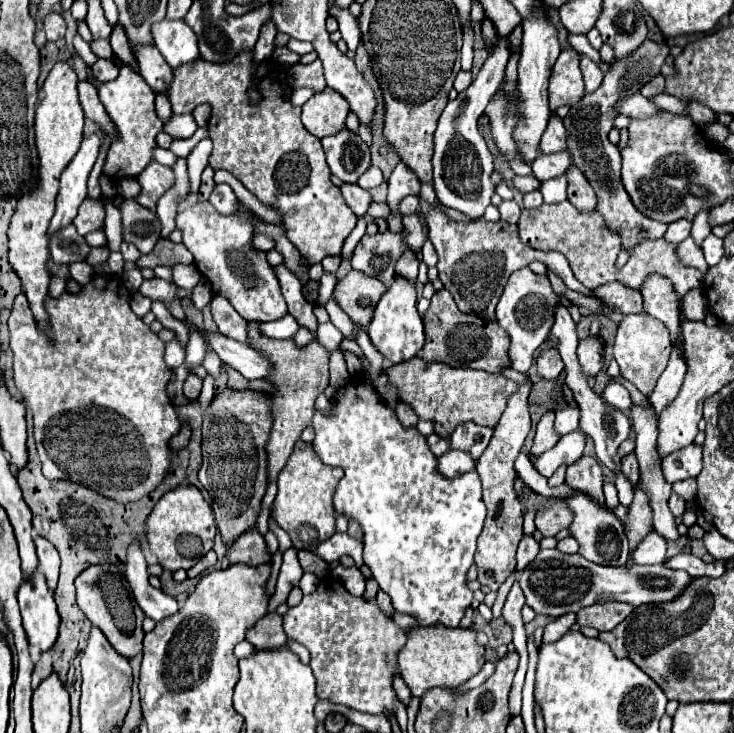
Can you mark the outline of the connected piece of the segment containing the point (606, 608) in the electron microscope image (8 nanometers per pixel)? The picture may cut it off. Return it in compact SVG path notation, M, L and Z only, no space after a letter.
M596 604L594 608L582 608L576 616L580 626L592 626L602 632L618 626L632 610L630 604Z

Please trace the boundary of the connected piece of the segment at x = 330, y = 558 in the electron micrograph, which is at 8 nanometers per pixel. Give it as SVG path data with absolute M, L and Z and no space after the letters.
M347 532L334 533L334 536L330 536L328 540L324 540L318 548L316 548L316 554L326 560L326 562L334 562L338 560L340 556L348 554L352 556L355 561L355 566L360 568L363 562L363 543L361 540L352 538Z

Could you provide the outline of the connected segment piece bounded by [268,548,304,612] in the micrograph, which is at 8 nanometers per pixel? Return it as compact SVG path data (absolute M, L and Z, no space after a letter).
M288 548L282 556L282 568L280 568L280 576L278 576L278 584L276 584L274 596L270 598L268 603L268 612L274 612L278 604L286 602L288 592L298 586L300 578L302 578L302 568L298 564L298 556L294 548Z

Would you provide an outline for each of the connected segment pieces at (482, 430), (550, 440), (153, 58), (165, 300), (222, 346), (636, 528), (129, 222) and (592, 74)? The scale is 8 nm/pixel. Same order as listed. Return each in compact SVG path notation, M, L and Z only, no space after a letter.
M464 422L464 424L458 424L454 434L450 436L450 442L452 442L452 448L456 450L466 450L470 452L474 458L480 458L482 452L486 450L490 438L492 438L492 428L488 426L480 426L480 424L474 424L474 422Z
M548 410L540 418L540 422L538 422L538 428L536 428L536 436L534 436L534 444L530 448L530 454L532 456L540 456L546 450L550 450L558 440L560 438L554 432L554 410Z
M138 46L136 52L138 68L146 84L156 92L156 94L168 94L168 88L174 78L174 70L162 60L162 54L154 46Z
M150 278L150 280L144 280L142 286L138 288L138 294L150 298L150 300L160 300L174 318L178 320L184 320L186 314L180 306L180 298L176 294L178 286L174 282L168 282L168 280L162 280L162 278Z
M206 332L206 336L212 350L220 356L220 360L236 368L244 378L256 380L266 378L270 374L270 362L244 342L228 338L222 332Z
M640 484L636 486L636 496L630 506L630 516L624 528L630 540L630 550L634 550L638 540L642 540L642 536L646 536L646 532L652 530L652 512L650 512L646 494L640 490Z
M122 198L120 202L122 212L122 228L124 228L124 242L136 244L142 254L148 254L160 238L160 222L156 214L136 200Z
M584 56L584 58L580 60L580 70L582 70L582 74L584 74L586 94L598 90L598 86L602 84L602 78L604 78L604 74L600 72L600 68L598 68L598 66L588 58L588 56Z

